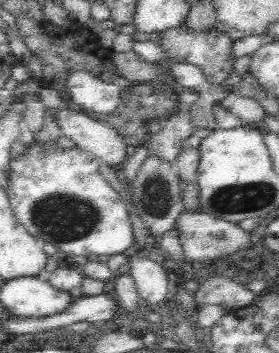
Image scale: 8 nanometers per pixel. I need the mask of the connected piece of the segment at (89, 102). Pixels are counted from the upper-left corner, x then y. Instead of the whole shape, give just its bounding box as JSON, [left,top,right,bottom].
[67,71,122,112]

